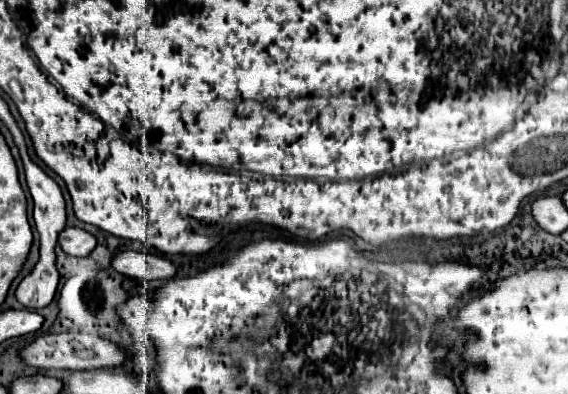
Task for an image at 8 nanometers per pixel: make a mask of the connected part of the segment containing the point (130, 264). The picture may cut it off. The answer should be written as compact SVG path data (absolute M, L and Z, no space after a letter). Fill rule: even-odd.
M123 251L113 259L113 269L140 282L155 279L171 279L177 273L177 267L157 253L141 251Z

